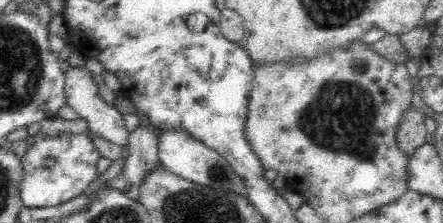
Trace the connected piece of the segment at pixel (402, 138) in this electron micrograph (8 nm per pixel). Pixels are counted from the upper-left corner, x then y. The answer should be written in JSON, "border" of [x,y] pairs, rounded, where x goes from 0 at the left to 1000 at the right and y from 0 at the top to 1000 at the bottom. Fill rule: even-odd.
{"border":[[[928,475],[928,484],[914,502],[901,552],[892,632],[896,632],[896,659],[901,659],[919,704],[926,704],[939,664],[964,628],[959,614],[964,610],[964,578],[959,578],[955,534],[957,511]]]}

